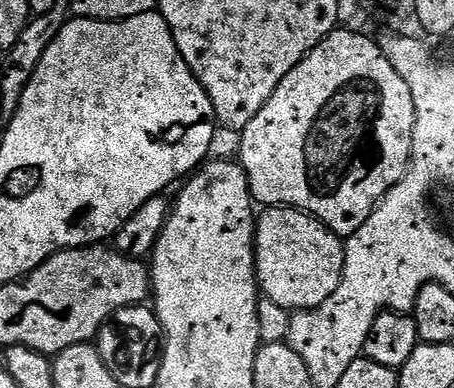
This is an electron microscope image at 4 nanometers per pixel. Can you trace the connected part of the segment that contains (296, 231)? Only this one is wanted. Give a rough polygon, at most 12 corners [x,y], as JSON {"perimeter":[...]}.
{"perimeter":[[295,207],[255,224],[260,292],[287,313],[333,297],[345,243]]}

